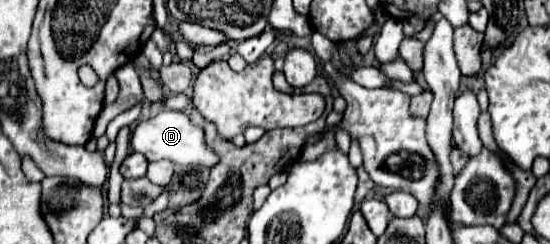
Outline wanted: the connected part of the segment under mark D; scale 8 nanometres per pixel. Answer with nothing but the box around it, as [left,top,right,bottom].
[131,110,219,168]

